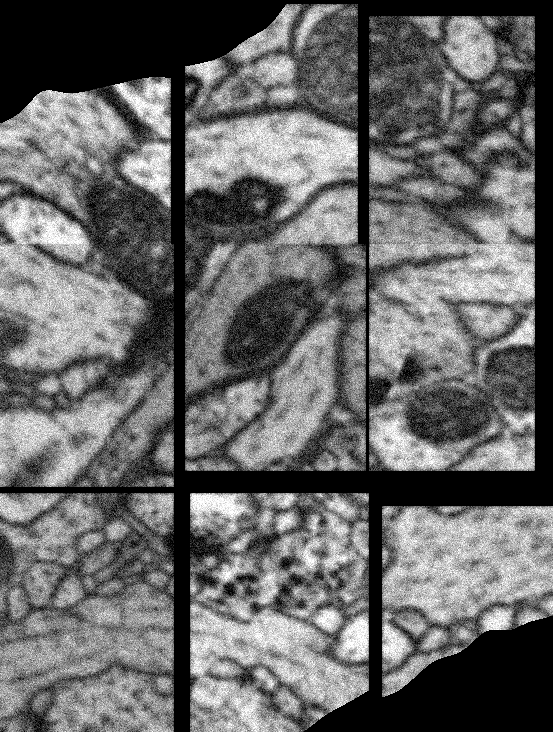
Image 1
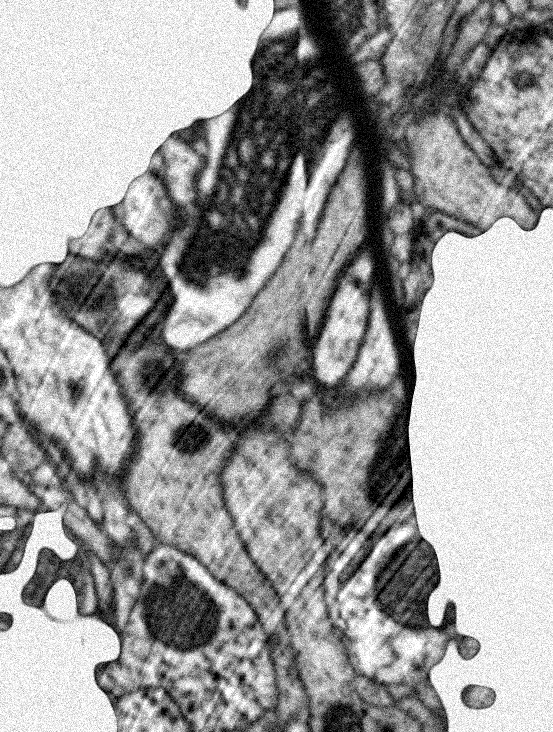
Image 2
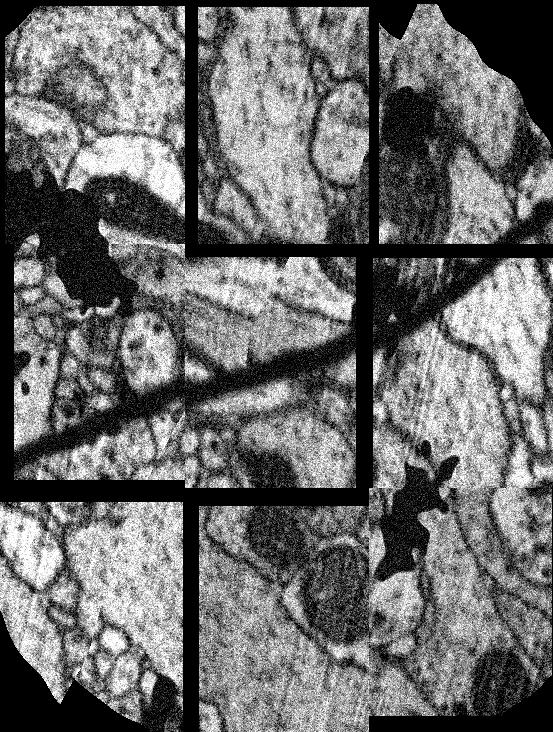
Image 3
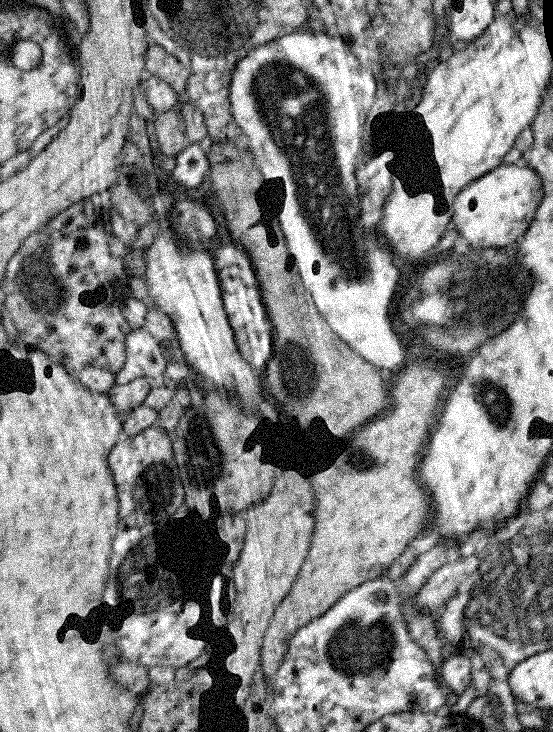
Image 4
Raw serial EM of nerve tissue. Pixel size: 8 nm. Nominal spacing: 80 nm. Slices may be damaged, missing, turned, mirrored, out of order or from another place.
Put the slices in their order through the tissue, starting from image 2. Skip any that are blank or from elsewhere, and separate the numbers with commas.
2, 4, 3, 1

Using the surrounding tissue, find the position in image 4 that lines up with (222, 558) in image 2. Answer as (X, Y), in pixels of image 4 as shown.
(320, 585)

